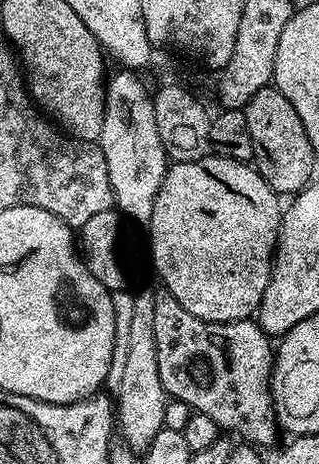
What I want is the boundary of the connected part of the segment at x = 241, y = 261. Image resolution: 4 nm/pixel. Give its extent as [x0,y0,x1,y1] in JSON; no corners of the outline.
[147,153,283,323]

